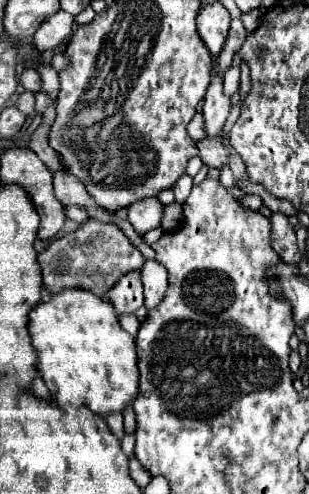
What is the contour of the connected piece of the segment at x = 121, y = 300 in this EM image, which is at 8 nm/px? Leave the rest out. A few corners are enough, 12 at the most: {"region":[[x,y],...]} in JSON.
{"region":[[139,271],[125,273],[107,291],[119,315],[143,305]]}

